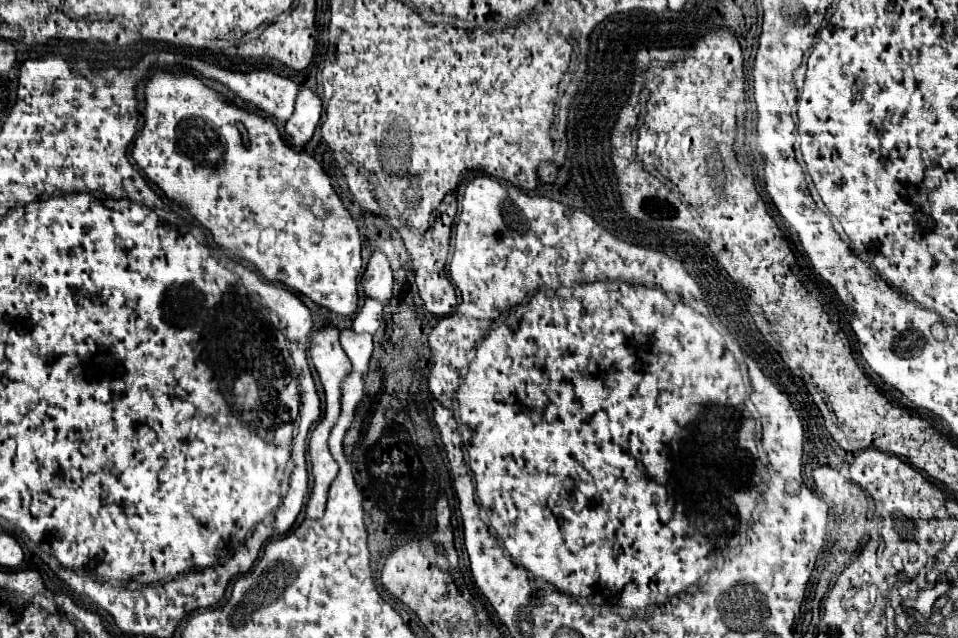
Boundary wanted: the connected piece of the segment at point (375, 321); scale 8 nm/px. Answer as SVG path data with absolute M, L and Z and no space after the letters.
M366 298L364 306L358 310L352 322L354 332L370 332L376 334L382 322L382 304L376 302L376 298Z

